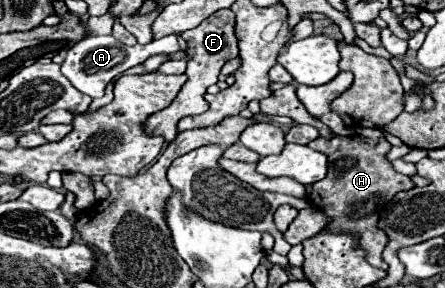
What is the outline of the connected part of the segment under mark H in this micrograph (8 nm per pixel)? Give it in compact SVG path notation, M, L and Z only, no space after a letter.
M337 136L333 140L317 138L317 140L309 142L309 148L323 152L329 158L327 176L323 180L315 182L307 196L307 202L315 210L321 210L325 216L329 216L329 224L325 226L325 230L333 232L333 234L357 236L357 244L365 252L365 260L375 268L381 268L381 270L389 268L381 258L381 252L385 248L385 234L381 234L381 230L377 230L379 204L383 200L393 198L393 194L397 194L401 190L413 188L413 182L407 176L397 174L391 168L391 162L385 160L385 154L389 152L391 144L383 142L383 140L373 142L373 140L359 138L359 136L353 136L353 138Z

